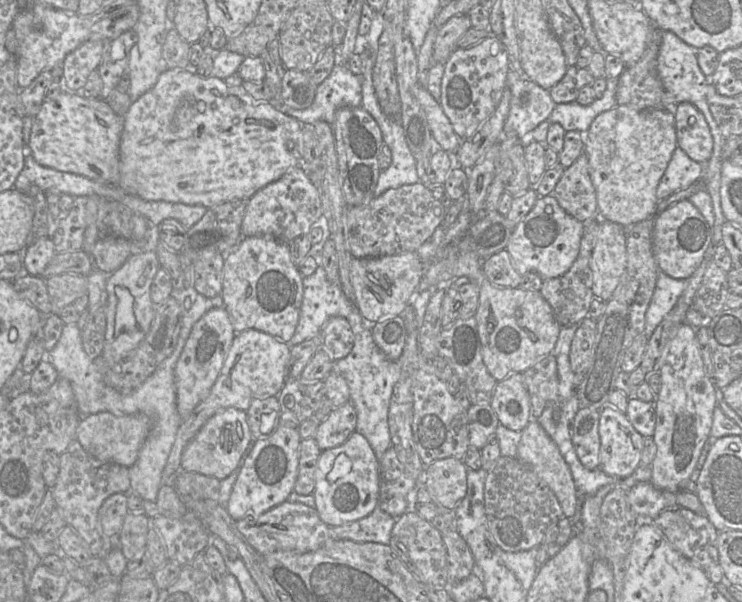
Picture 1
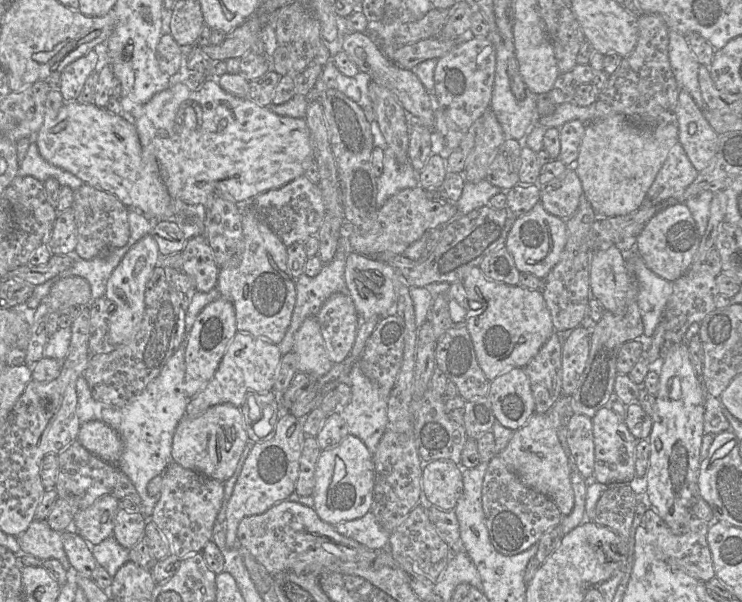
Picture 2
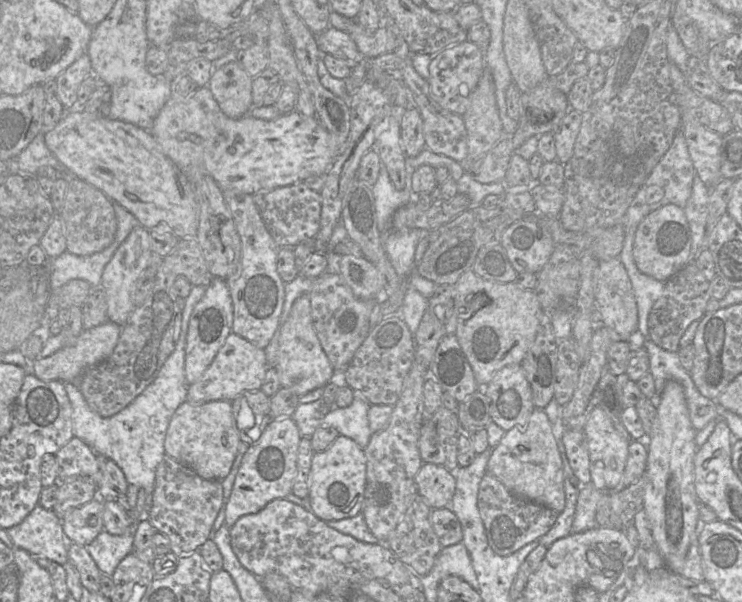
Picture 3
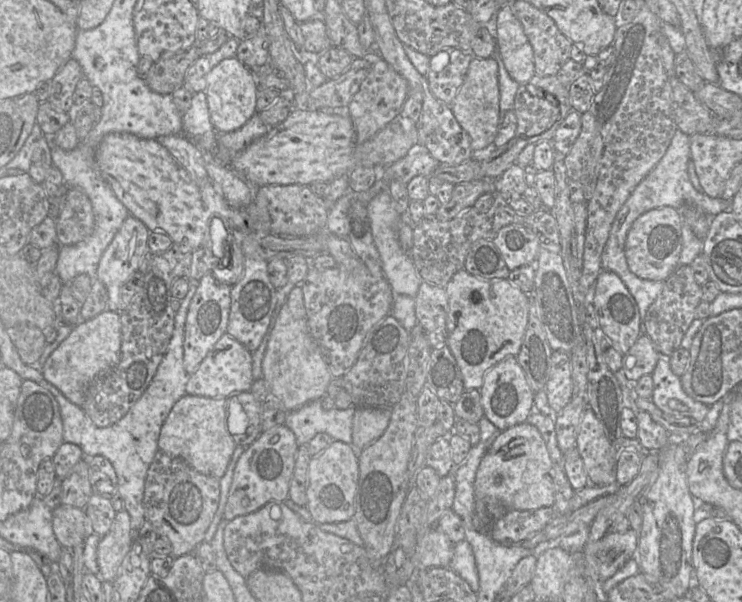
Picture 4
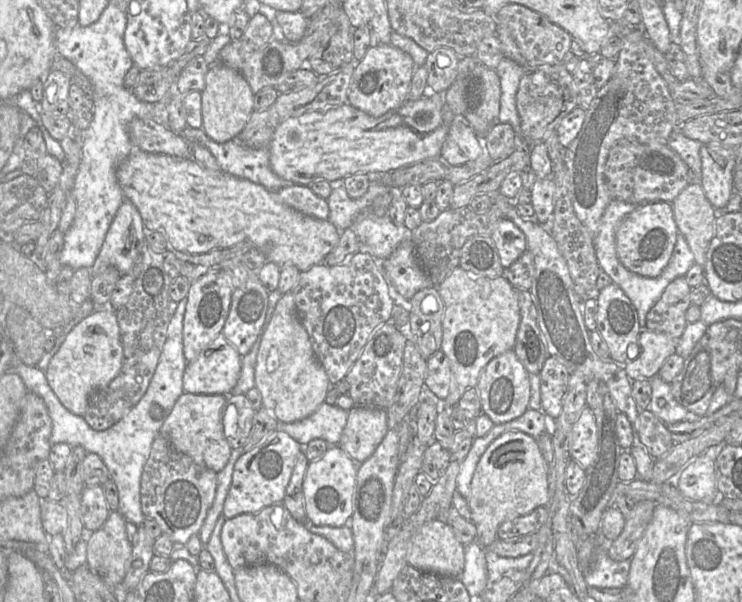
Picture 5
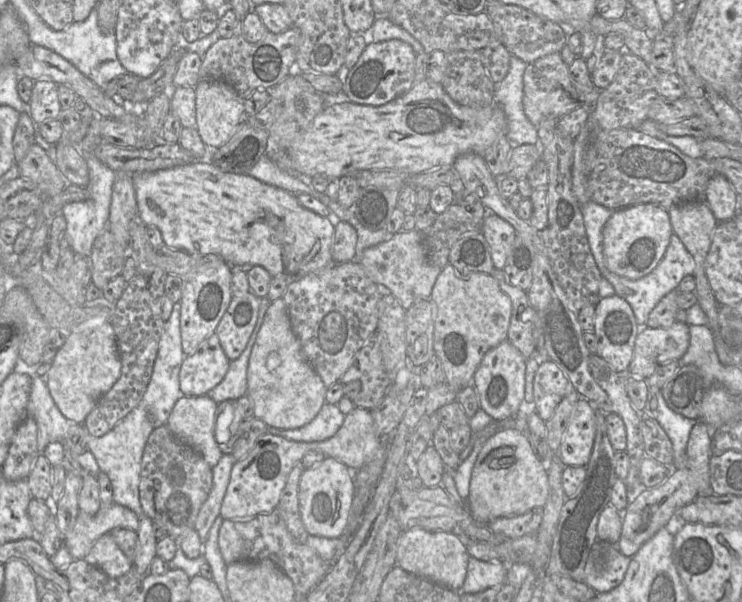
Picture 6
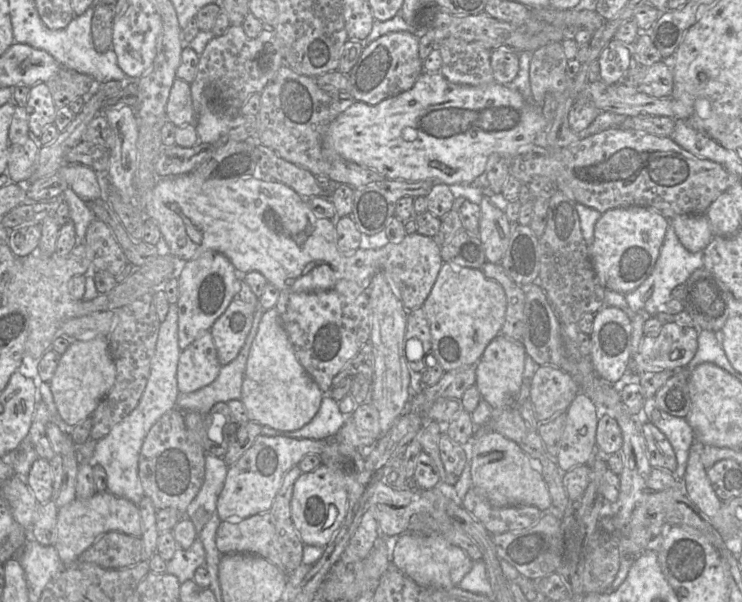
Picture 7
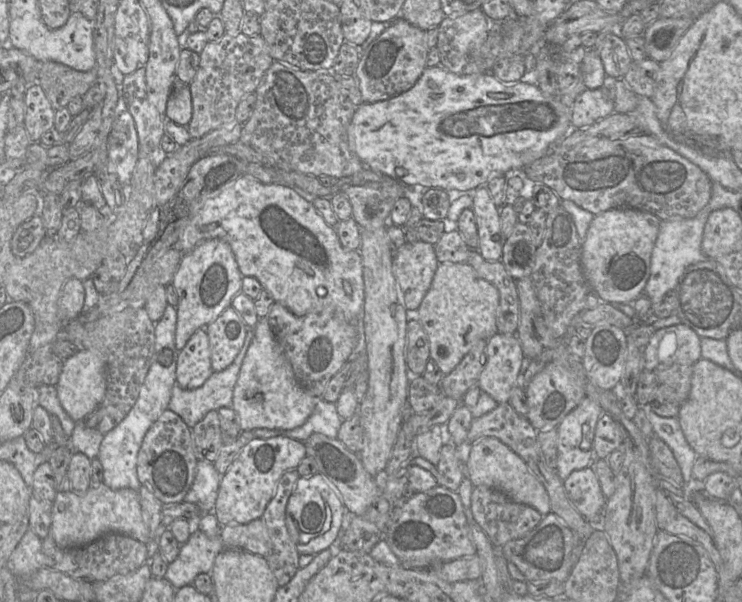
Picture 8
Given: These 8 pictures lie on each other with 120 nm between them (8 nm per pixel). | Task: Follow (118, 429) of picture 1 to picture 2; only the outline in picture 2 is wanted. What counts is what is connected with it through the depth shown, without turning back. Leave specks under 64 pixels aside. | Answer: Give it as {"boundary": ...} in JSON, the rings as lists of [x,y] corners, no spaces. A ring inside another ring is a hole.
{"boundary":[[[102,421],[81,424],[77,441],[90,453],[110,464],[116,465],[122,453],[120,436]]]}

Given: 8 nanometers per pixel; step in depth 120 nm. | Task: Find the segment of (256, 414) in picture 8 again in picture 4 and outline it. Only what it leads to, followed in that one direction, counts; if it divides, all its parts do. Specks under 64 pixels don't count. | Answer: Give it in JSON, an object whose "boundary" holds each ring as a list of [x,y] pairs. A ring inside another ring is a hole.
{"boundary":[[[296,285],[289,293],[270,333],[262,360],[262,378],[268,386],[269,396],[281,400],[288,412],[326,395],[332,375],[310,333],[300,285]]]}

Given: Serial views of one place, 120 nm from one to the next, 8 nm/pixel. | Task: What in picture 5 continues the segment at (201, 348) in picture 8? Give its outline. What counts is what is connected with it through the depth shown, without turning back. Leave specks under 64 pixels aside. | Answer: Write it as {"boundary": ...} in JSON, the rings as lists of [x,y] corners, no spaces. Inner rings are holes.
{"boundary":[[[222,333],[191,362],[183,374],[183,391],[191,394],[231,395],[242,357]]]}

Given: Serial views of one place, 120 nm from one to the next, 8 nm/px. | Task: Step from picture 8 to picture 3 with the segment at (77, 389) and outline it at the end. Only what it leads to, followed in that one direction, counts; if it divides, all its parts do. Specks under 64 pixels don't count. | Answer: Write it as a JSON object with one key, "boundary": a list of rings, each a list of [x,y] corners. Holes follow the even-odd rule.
{"boundary":[[[111,321],[91,329],[84,329],[72,344],[63,346],[45,358],[31,363],[31,373],[42,381],[58,380],[63,383],[77,383],[84,371],[109,357],[118,342],[121,326]]]}

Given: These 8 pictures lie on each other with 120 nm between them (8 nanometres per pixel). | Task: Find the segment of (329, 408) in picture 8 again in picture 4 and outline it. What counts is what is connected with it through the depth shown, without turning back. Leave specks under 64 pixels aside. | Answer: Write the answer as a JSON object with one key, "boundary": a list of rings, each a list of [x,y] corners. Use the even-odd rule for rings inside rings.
{"boundary":[[[321,399],[288,412],[284,424],[292,430],[298,445],[307,445],[318,433],[352,444],[352,421],[356,406],[325,410]]]}

